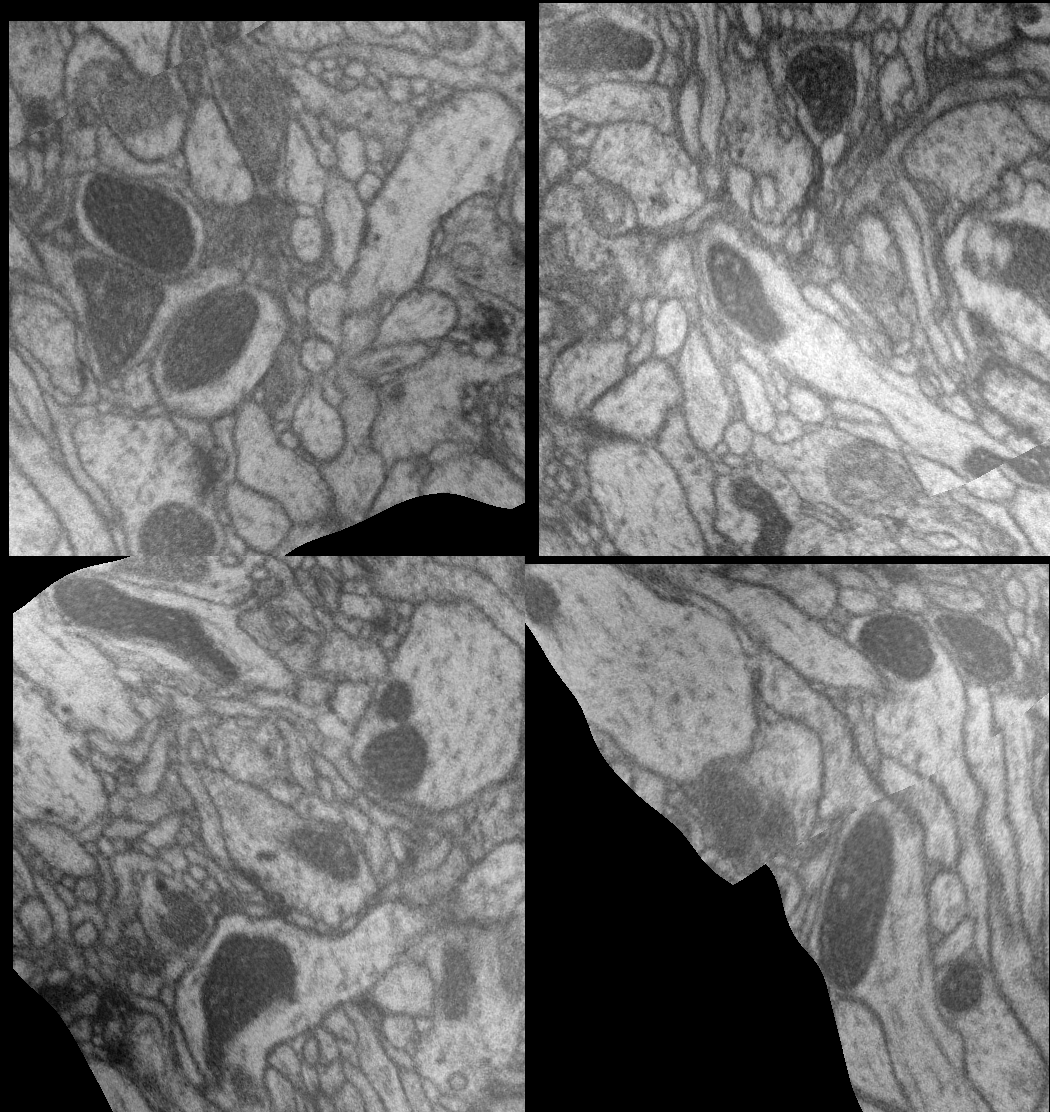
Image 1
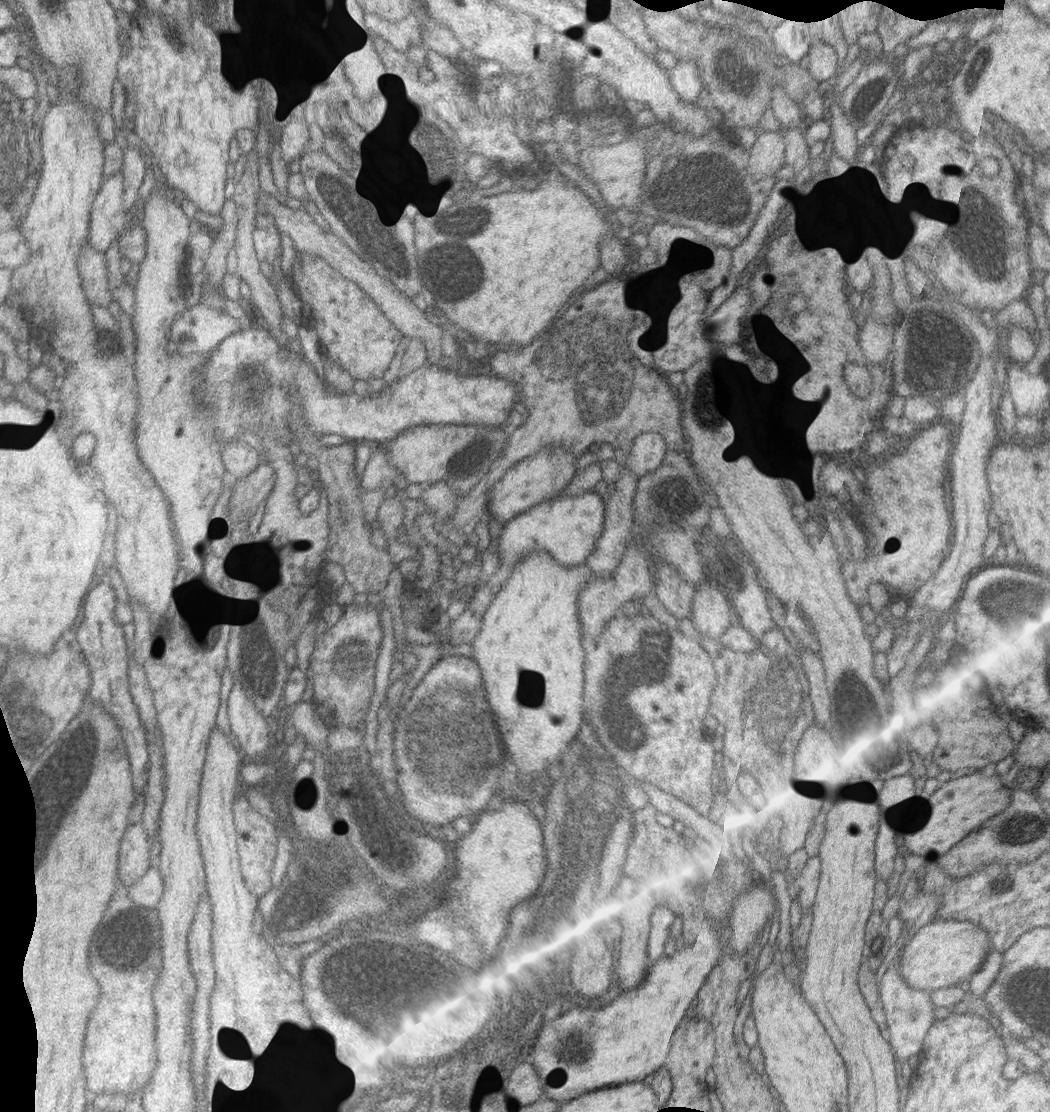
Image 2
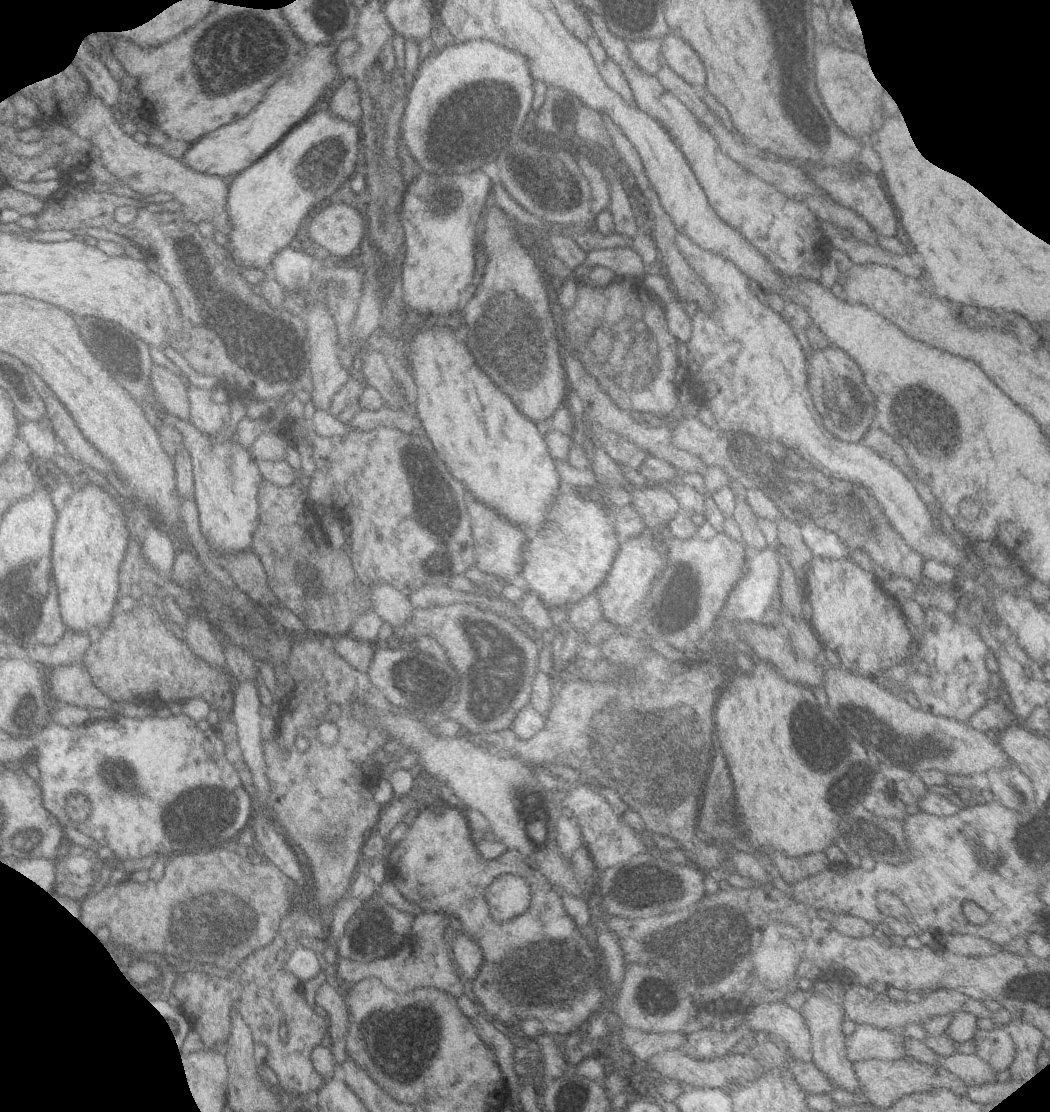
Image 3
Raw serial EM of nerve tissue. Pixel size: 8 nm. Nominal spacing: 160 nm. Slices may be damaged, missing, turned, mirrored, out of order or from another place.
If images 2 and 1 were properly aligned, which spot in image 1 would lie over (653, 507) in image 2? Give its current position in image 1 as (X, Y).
(694, 364)

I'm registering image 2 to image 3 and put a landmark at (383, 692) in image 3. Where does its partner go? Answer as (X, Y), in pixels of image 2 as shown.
(762, 580)

